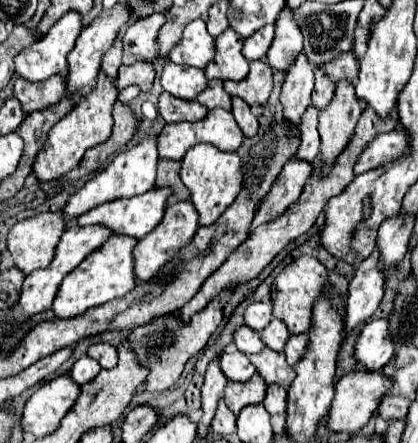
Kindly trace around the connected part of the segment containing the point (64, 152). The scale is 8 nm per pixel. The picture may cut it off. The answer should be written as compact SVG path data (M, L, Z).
M115 38L111 50L107 50L107 54L103 56L103 62L101 62L101 74L107 74L107 78L99 76L95 88L91 88L87 94L83 94L79 98L79 102L75 104L75 108L53 130L49 130L47 142L41 148L41 154L37 156L35 164L33 164L33 172L37 174L37 178L41 182L61 178L63 174L67 174L81 162L87 148L97 146L111 136L111 126L113 126L111 112L113 112L113 104L117 100L117 88L111 78L117 78L119 66L121 66L121 38Z

